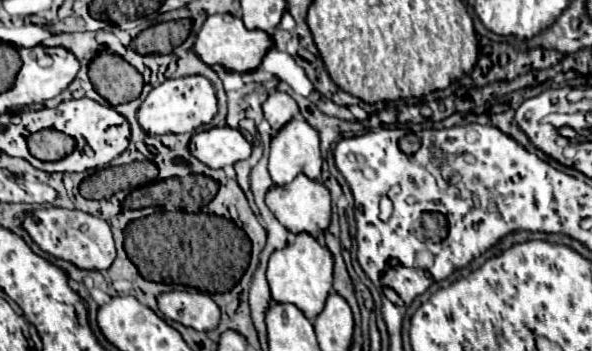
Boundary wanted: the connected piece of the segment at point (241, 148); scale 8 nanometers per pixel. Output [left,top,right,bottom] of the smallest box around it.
[189,127,251,169]

